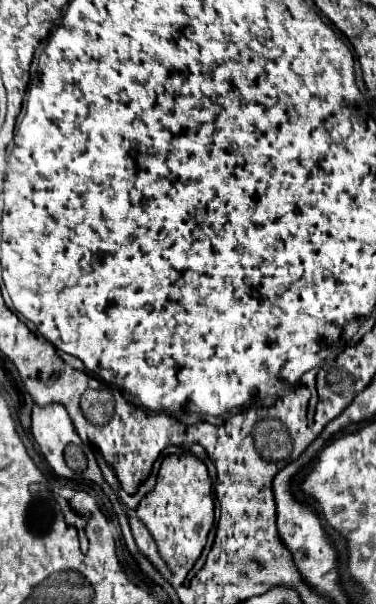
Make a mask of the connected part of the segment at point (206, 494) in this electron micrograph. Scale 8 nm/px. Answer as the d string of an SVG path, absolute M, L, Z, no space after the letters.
M182 451L164 457L157 475L157 485L149 495L143 497L137 512L136 509L129 509L125 505L123 507L128 518L129 511L133 511L147 525L169 569L177 577L185 577L199 559L207 543L207 535L213 527L211 479L205 463L199 457L195 457L191 451Z

